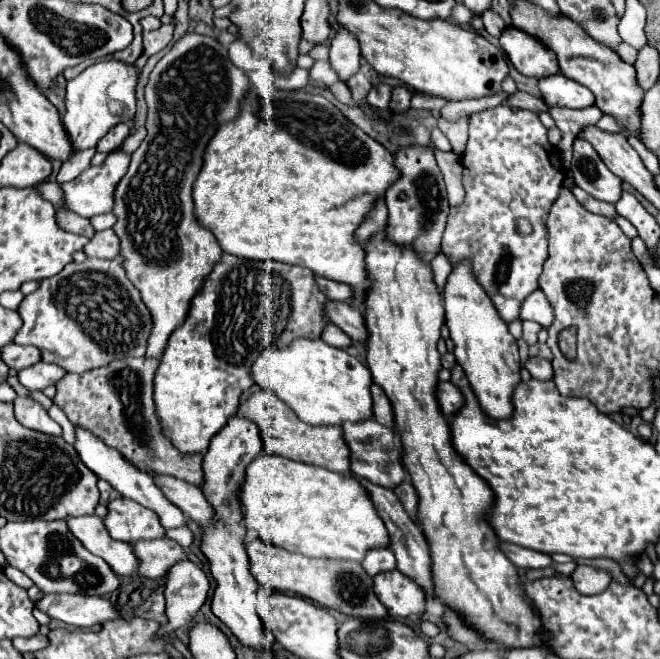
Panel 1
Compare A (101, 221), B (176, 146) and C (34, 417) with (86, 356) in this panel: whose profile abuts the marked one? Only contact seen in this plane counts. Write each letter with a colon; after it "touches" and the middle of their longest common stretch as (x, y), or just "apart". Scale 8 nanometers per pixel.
A: apart
B: touches (142, 301)
C: apart

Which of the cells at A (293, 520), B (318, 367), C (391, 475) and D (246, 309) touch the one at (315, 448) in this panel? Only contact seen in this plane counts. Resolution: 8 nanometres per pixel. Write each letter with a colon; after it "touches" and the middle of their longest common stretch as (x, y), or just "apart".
A: touches (306, 463)
B: touches (293, 410)
C: touches (348, 449)
D: touches (242, 398)

